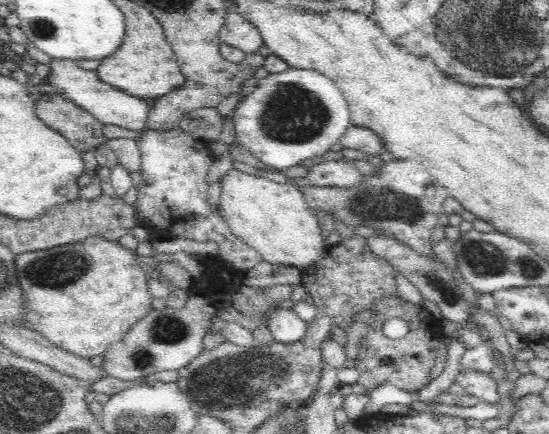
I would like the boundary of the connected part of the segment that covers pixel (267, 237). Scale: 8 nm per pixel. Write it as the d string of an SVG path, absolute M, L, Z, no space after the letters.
M231 168L218 180L222 191L218 210L229 231L252 246L275 268L298 267L303 270L316 263L327 243L320 235L316 213L308 209L302 192L290 182L281 183Z

